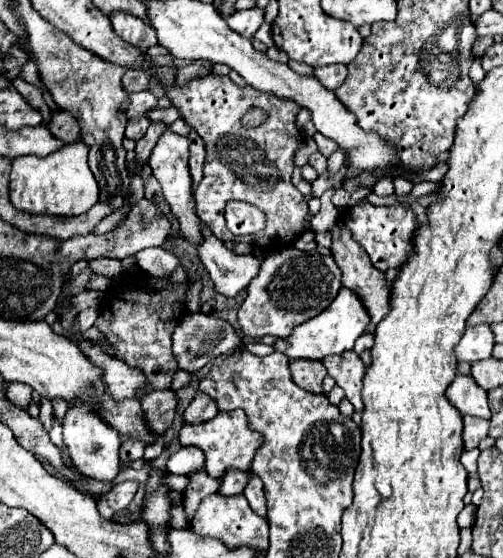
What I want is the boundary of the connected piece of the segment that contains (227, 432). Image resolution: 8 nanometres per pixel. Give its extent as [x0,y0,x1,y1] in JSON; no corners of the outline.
[179,409,261,479]

